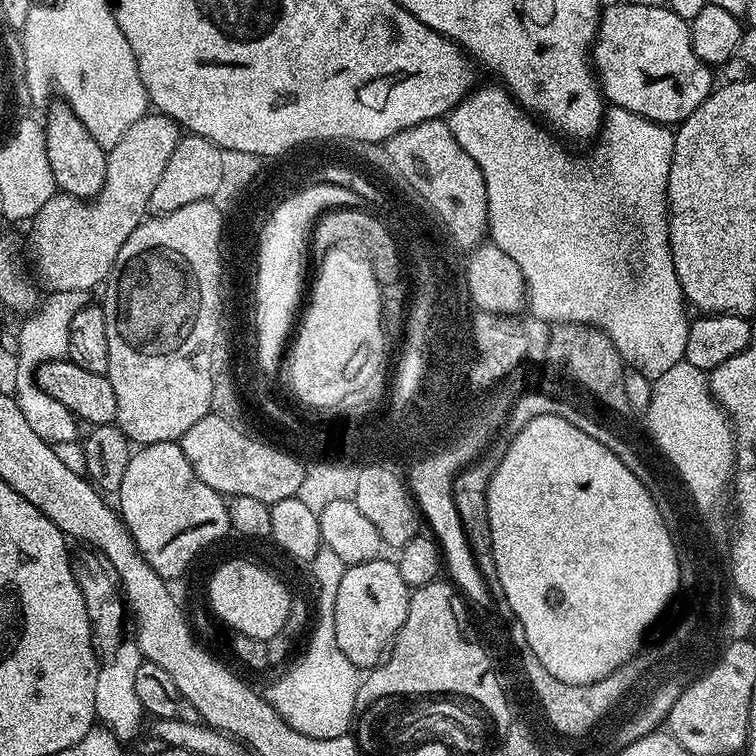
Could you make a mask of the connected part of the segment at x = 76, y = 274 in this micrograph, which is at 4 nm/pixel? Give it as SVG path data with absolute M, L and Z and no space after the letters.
M149 114L142 117L126 135L107 153L106 182L102 190L92 200L80 200L77 196L57 194L38 210L32 224L32 252L36 255L36 268L40 276L55 292L91 293L91 288L99 289L112 273L114 262L118 258L118 250L134 234L139 224L143 224L149 215L150 194L154 194L154 186L158 186L158 178L162 170L166 170L166 162L170 162L170 154L174 154L174 146L180 141L182 132L176 121L163 114Z

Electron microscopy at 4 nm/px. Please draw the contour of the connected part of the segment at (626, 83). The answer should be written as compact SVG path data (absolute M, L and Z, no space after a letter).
M630 2L612 4L609 8L607 5L600 17L600 30L594 41L594 68L607 101L655 124L683 124L714 91L713 69L697 56L689 21L678 18L678 14L674 14L668 6L634 6Z

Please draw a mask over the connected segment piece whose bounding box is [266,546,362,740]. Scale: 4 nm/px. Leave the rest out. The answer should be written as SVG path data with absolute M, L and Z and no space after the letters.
M323 546L318 550L316 557L312 559L310 571L312 571L313 578L316 579L316 629L313 630L312 637L308 640L308 649L306 649L305 652L273 682L272 689L270 689L269 692L266 692L268 703L274 706L274 710L277 714L279 714L291 728L298 730L298 734L306 734L315 740L318 738L338 738L339 736L345 735L345 733L353 727L354 717L358 712L356 700L360 698L360 681L362 676L358 669L352 665L350 658L346 658L346 654L342 654L342 646L338 646L338 638L334 634L334 606L336 605L336 599L338 598L338 582L342 582L342 574L344 573L345 567L346 565L342 562L342 558L338 558L338 554L334 554L334 550L330 550Z

